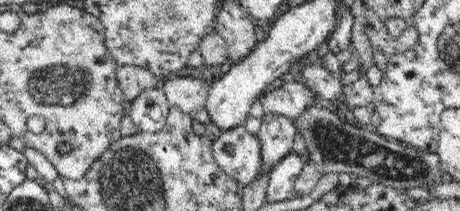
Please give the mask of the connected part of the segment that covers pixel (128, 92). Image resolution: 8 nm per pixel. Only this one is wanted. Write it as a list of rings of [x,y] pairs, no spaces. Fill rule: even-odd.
[[[124,65],[116,70],[119,88],[123,91],[124,100],[129,104],[143,90],[155,89],[160,85],[158,79],[146,68],[135,65]]]

